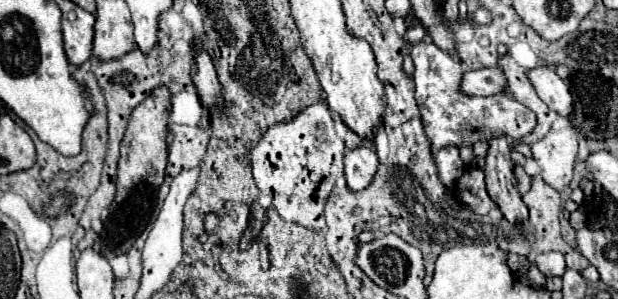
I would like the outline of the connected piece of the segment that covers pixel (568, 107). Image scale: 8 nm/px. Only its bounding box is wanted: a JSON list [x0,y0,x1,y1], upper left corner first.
[530,65,574,119]

